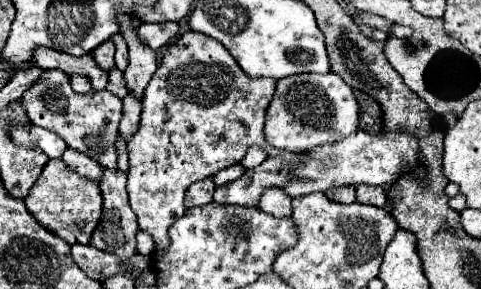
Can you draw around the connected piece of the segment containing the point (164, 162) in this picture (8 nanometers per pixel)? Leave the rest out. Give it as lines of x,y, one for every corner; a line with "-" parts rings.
194,30
184,32
174,44
168,46
162,64
154,72
148,88
142,98
142,116
136,134
128,138
128,196
134,214
138,216
138,226
142,230
150,230
154,234
156,250
164,250
168,246
168,228
186,214
184,194
190,184
210,178
222,168
240,164
246,150
250,146
260,146
268,158
282,158
288,162
290,172
302,166
302,154
276,150
264,138
264,112
272,100
276,90
274,78
250,78
244,70
240,70
238,62
230,56
230,52
214,38
206,34
198,34

